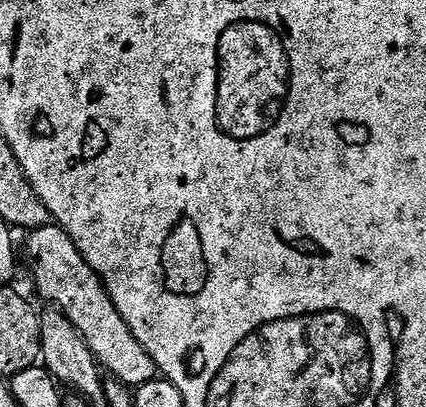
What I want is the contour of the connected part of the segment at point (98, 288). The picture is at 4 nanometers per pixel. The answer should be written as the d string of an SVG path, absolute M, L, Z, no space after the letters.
M60 226L34 228L28 233L23 245L27 271L37 284L40 299L48 302L54 309L60 309L81 333L87 347L96 357L97 364L110 377L116 378L130 389L136 390L142 384L158 379L157 364L143 350L143 346L131 334L127 322L119 314L115 302L111 302L111 294L95 270L79 254L75 242Z

